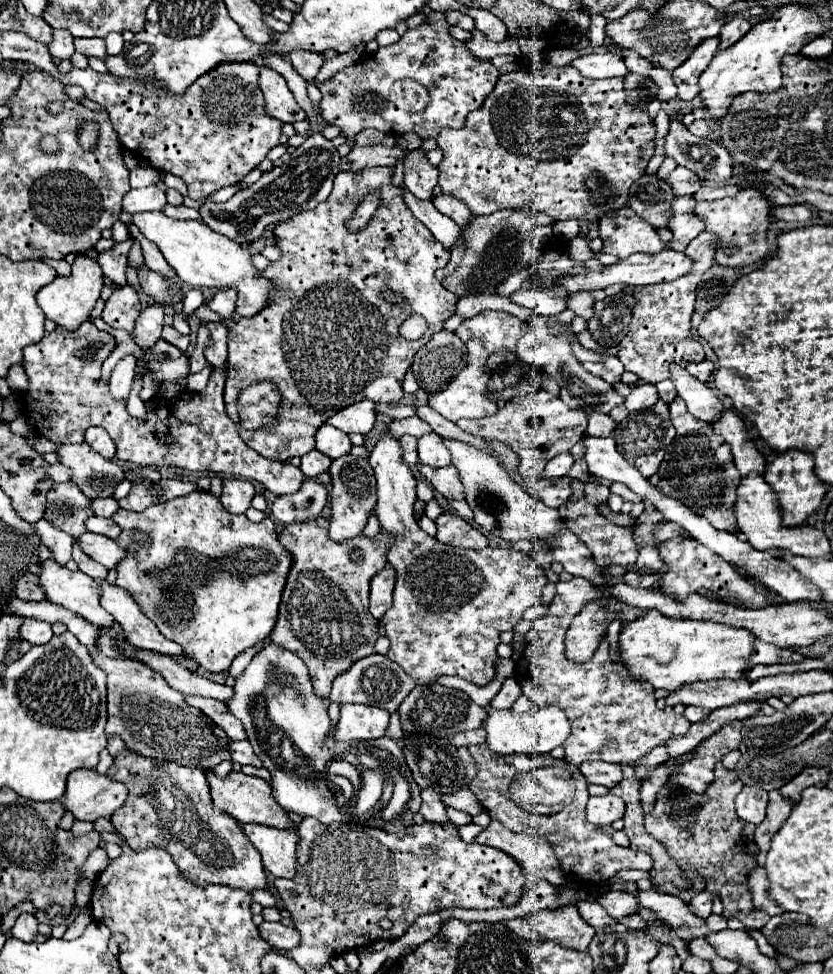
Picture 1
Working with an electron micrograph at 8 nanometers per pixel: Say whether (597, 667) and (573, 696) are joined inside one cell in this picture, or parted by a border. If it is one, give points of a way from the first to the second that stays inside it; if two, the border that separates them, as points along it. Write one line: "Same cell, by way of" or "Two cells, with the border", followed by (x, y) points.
Same cell, by way of (588, 684)

